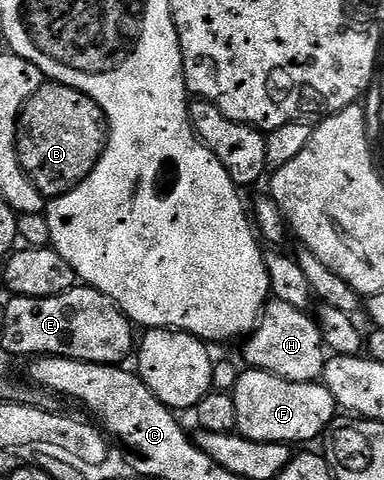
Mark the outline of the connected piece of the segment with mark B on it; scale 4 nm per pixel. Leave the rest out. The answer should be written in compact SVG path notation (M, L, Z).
M45 82L27 101L17 126L16 151L24 174L47 199L74 189L93 171L108 144L108 118L92 97L72 86Z

